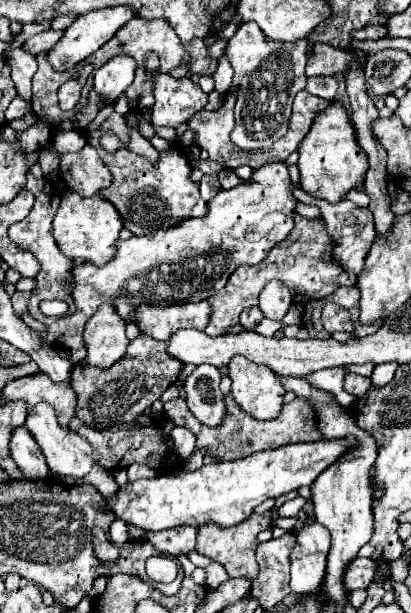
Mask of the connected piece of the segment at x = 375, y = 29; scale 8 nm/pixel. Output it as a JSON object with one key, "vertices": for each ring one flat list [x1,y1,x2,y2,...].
{"vertices":[[366,26,362,30,356,30,352,36,354,40,380,40,380,38,386,38,388,30,384,26]]}

